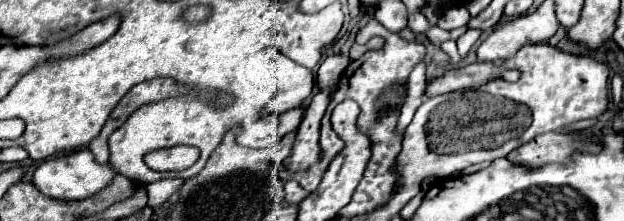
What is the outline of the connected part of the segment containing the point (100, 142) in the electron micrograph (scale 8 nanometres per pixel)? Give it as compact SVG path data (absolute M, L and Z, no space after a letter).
M98 134L98 136L88 144L88 150L94 154L94 160L98 160L98 162L106 162L106 140L108 140L108 136Z

